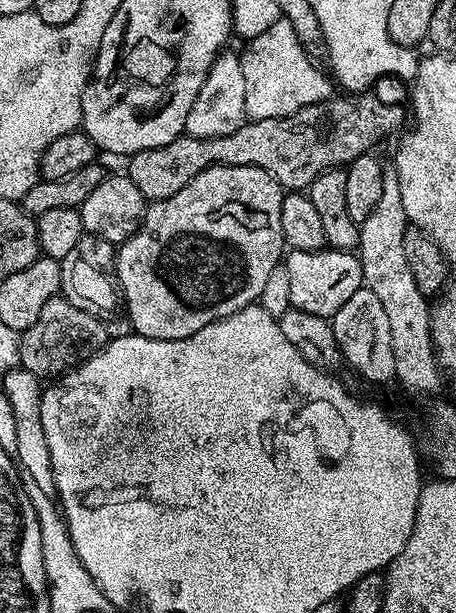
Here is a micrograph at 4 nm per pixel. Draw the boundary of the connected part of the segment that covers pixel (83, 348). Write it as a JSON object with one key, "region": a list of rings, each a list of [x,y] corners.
{"region":[[[65,298],[50,299],[45,309],[41,309],[37,321],[33,321],[33,325],[29,325],[29,329],[19,335],[18,366],[33,373],[41,381],[54,380],[107,346],[109,334],[103,323],[106,322],[100,316],[90,315],[85,309],[77,309],[77,305],[69,305]]]}

